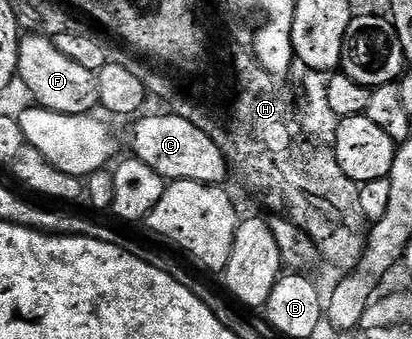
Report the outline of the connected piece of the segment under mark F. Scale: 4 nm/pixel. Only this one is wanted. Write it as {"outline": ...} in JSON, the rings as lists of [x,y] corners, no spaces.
{"outline":[[[26,34],[17,45],[16,78],[33,94],[32,102],[49,111],[64,115],[87,115],[94,110],[94,100],[90,98],[95,87],[94,76],[83,65],[71,61],[54,45],[48,35]]]}

